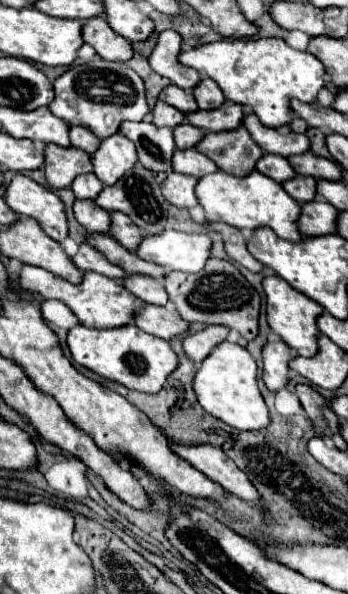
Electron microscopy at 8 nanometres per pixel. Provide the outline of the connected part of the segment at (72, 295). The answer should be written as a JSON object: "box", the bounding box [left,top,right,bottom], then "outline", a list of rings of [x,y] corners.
{"box":[16,264,140,328],"outline":[[[22,264],[16,284],[20,290],[24,290],[24,292],[40,298],[40,300],[54,298],[54,300],[64,302],[76,314],[80,324],[84,324],[88,328],[118,328],[118,326],[130,324],[134,312],[140,306],[140,300],[134,294],[130,294],[128,290],[124,290],[120,280],[106,278],[102,274],[92,274],[92,272],[84,272],[84,278],[80,284],[72,284],[64,278],[50,274],[44,268]]]}

